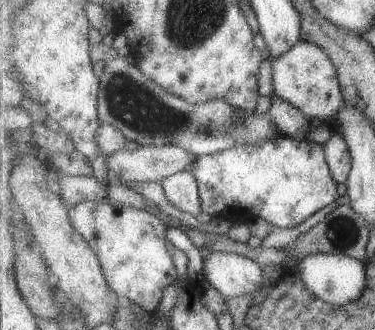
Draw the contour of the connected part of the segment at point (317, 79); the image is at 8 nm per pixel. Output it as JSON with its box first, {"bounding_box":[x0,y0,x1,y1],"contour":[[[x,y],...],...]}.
{"bounding_box":[271,39,345,126],"contour":[[[300,39],[292,50],[271,61],[271,66],[273,90],[282,100],[297,106],[311,120],[326,122],[330,126],[333,122],[338,123],[338,114],[344,108],[345,94],[338,70],[325,50]]]}

